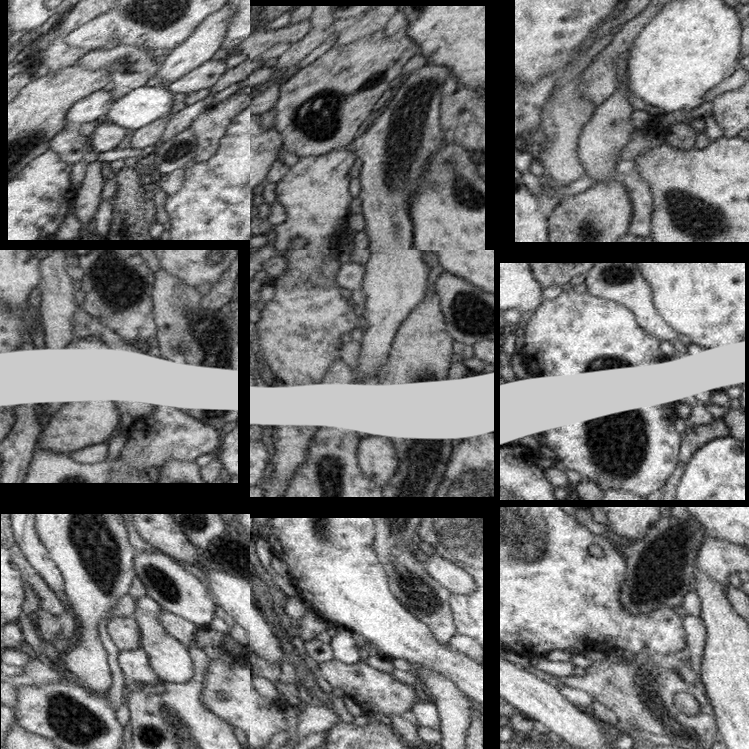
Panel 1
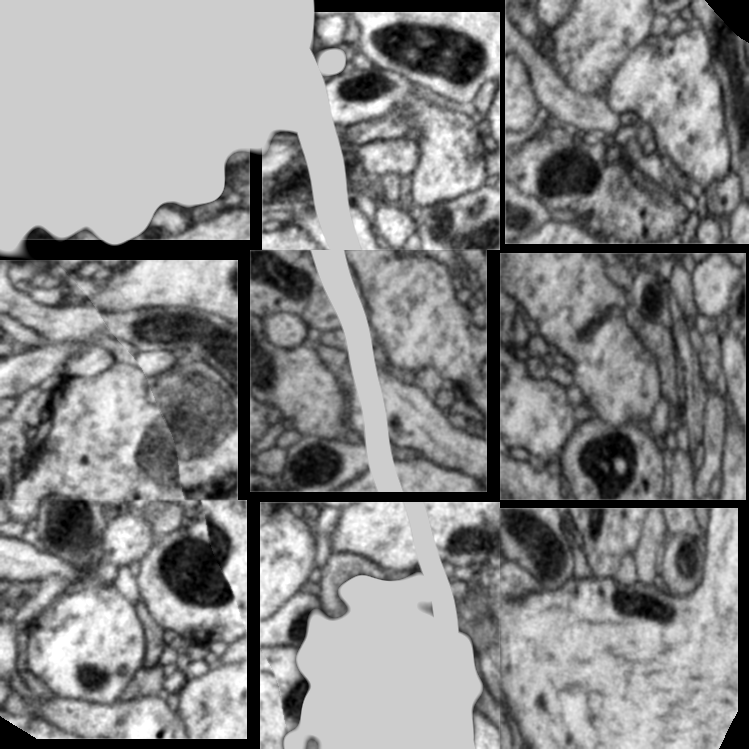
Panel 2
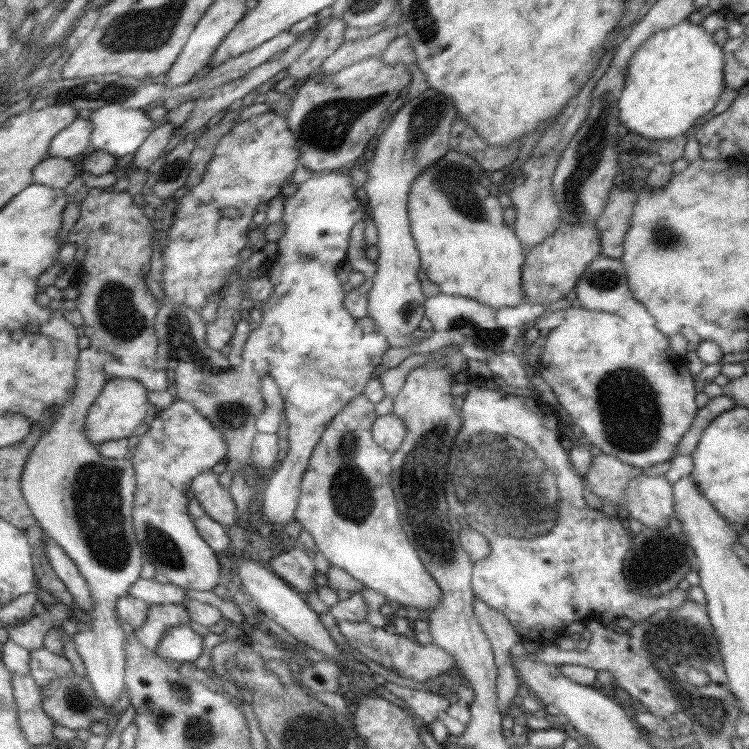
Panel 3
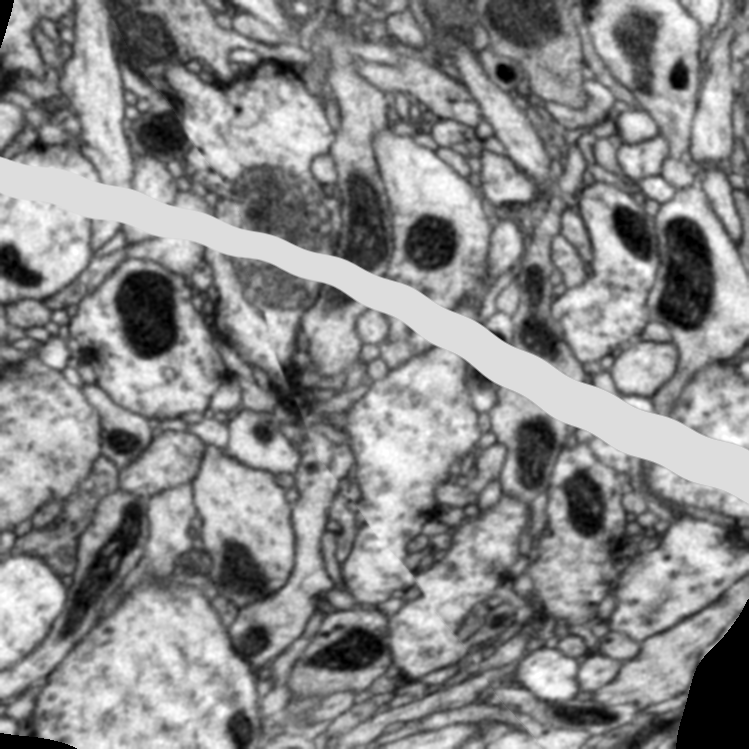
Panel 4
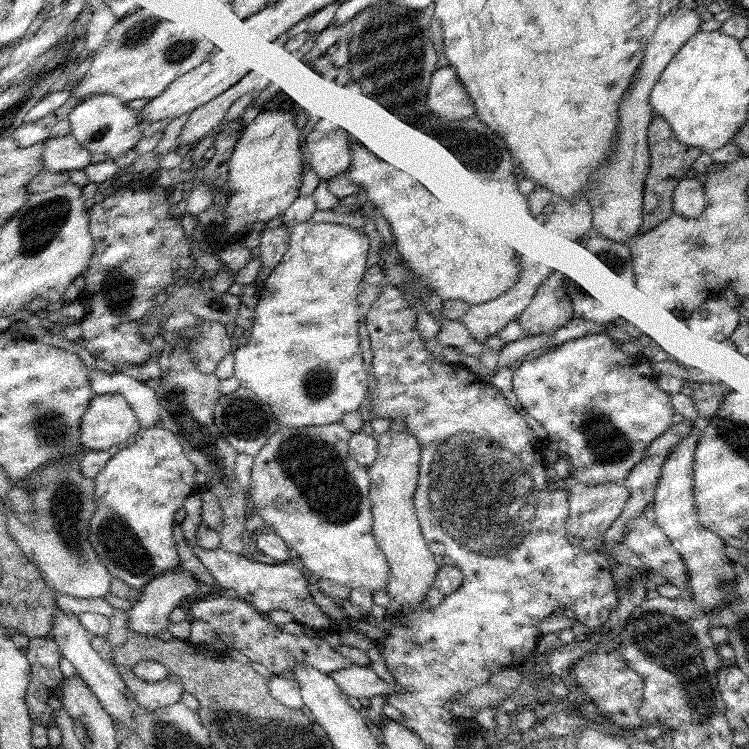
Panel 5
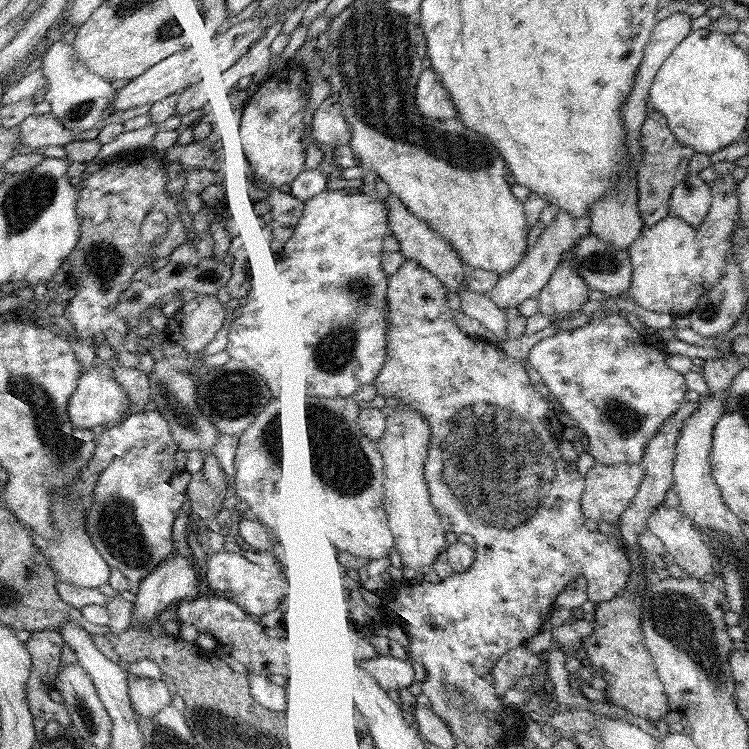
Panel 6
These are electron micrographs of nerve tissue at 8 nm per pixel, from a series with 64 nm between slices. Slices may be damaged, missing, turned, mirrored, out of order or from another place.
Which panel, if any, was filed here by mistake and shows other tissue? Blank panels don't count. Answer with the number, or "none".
none

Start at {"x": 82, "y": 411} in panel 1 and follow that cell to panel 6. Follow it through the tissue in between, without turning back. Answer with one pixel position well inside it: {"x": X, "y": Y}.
{"x": 100, "y": 400}

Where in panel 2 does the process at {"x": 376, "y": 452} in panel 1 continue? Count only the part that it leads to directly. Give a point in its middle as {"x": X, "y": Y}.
{"x": 283, "y": 330}

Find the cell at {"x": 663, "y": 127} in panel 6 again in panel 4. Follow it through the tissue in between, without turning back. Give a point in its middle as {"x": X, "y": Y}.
{"x": 55, "y": 546}

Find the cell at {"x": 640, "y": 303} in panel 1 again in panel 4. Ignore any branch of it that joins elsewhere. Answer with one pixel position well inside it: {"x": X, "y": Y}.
{"x": 124, "y": 432}

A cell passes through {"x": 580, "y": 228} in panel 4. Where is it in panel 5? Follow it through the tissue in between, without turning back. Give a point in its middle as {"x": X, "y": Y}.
{"x": 282, "y": 587}

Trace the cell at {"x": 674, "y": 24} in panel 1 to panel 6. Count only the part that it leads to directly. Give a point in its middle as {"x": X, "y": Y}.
{"x": 705, "y": 89}

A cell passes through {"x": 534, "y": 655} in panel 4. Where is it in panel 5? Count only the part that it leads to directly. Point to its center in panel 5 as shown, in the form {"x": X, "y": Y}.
{"x": 103, "y": 125}

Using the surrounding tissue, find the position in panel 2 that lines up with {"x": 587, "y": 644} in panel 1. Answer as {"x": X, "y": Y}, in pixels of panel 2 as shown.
{"x": 42, "y": 450}

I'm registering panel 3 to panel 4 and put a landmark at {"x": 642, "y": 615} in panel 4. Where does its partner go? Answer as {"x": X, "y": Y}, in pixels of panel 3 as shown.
{"x": 39, "y": 206}

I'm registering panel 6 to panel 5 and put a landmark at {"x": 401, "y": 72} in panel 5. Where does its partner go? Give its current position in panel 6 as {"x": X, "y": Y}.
{"x": 384, "y": 78}

